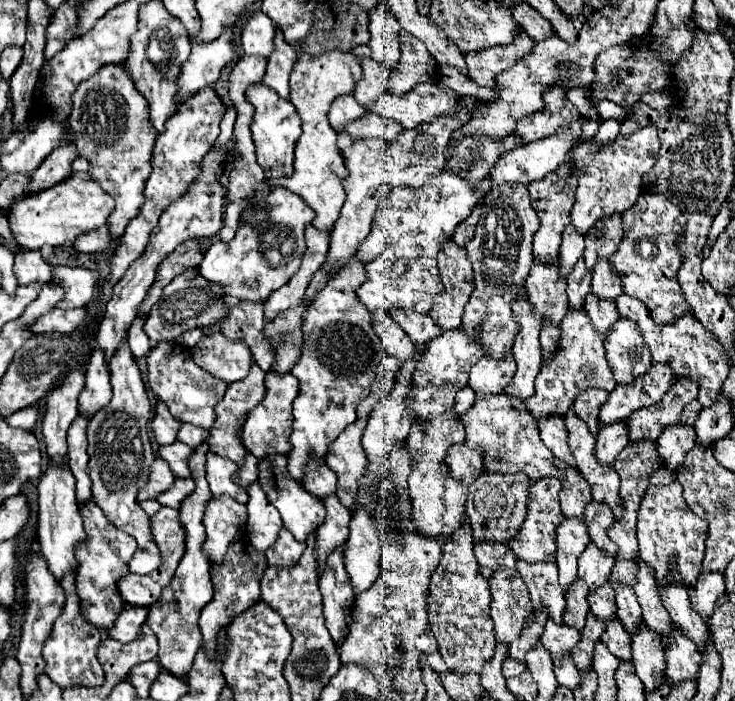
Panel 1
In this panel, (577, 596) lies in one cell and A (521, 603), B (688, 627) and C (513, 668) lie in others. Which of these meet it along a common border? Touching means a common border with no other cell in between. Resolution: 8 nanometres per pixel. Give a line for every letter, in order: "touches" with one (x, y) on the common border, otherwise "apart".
A: apart
B: apart
C: apart

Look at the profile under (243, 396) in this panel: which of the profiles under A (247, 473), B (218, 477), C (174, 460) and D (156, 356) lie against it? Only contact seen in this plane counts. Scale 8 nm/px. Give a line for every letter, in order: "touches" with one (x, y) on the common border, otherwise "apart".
A: touches (244, 460)
B: touches (225, 457)
C: apart
D: touches (216, 405)

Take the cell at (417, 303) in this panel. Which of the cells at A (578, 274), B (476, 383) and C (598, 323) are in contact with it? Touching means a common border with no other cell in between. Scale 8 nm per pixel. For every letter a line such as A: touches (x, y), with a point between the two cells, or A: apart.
A: apart
B: apart
C: apart

